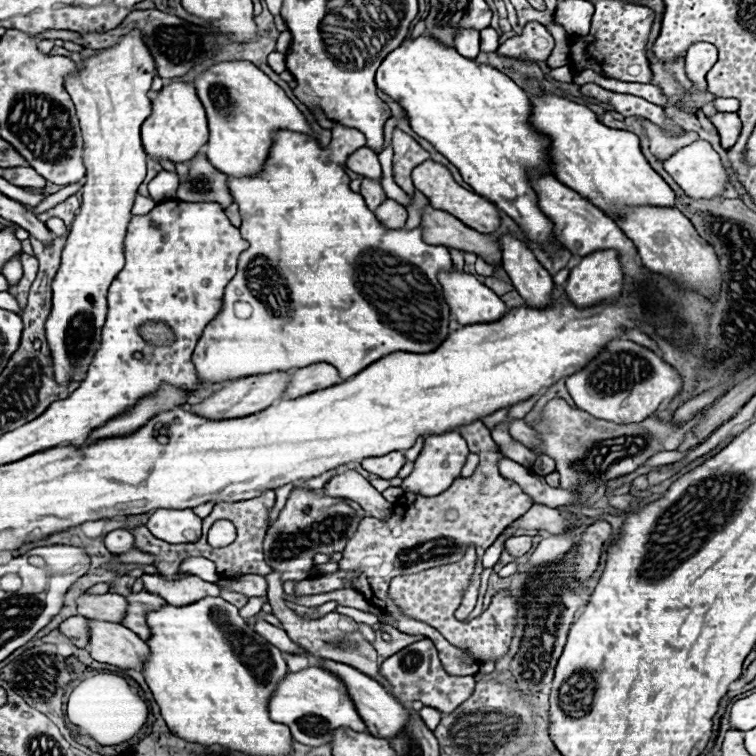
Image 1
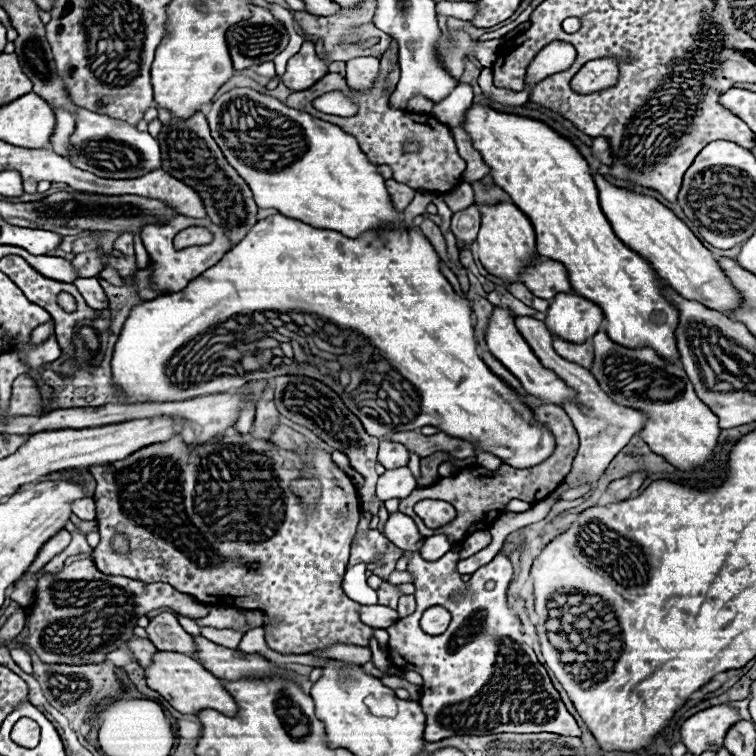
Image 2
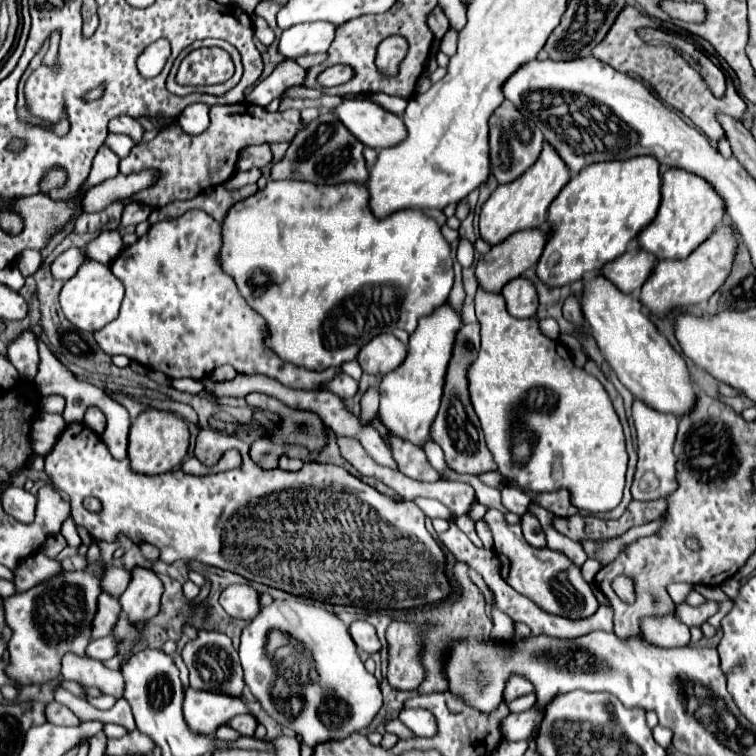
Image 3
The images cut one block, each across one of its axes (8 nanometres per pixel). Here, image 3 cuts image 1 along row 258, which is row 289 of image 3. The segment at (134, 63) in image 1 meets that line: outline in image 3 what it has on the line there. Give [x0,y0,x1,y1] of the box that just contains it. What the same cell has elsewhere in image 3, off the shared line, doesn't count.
[60,260,124,332]

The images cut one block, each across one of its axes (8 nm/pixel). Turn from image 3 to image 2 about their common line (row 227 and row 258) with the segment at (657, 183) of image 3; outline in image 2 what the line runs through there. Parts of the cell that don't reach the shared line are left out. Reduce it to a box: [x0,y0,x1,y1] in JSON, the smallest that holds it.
[462,104,680,362]

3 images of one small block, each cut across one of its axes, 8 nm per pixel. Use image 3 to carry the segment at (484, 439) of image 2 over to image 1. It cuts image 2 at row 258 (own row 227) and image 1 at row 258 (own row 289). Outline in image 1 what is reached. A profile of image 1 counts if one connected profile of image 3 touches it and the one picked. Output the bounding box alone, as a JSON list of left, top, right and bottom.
[192,126,452,384]

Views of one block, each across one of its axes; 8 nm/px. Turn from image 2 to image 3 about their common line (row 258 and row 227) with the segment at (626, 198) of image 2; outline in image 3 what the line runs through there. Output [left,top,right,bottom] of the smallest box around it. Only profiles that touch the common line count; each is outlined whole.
[636,168,726,260]

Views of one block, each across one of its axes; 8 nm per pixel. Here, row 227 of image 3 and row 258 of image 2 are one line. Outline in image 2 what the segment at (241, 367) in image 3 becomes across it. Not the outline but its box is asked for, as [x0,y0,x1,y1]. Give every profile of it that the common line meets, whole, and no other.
[142,216,230,292]

